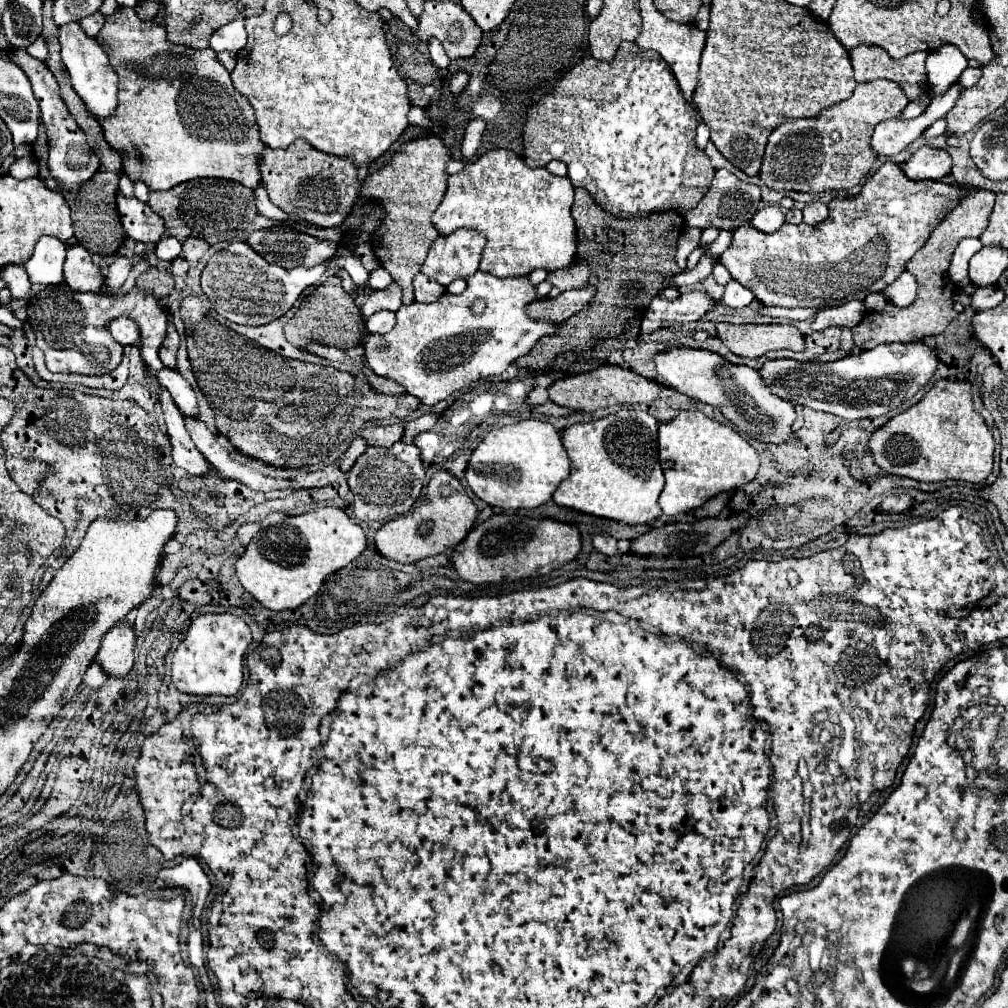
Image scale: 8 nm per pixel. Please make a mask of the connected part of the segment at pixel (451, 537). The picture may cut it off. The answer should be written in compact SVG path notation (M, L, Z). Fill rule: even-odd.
M440 470L430 478L424 502L418 504L414 508L414 512L386 522L376 532L374 546L388 560L412 564L412 562L418 562L422 558L442 554L448 548L460 544L466 538L466 534L472 530L476 516L478 516L478 510L476 510L474 502L470 500L470 496L466 494L460 480L454 478L446 470Z

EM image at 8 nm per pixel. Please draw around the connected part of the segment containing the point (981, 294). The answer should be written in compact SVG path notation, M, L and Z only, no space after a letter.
M998 286L979 287L978 292L972 296L974 310L988 310L998 306L1004 300L1004 292Z

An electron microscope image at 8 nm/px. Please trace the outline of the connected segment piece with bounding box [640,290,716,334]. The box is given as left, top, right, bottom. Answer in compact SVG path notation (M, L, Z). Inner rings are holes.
M686 292L676 300L668 300L662 296L654 296L650 300L650 306L644 312L640 332L648 334L658 328L674 328L678 324L696 322L706 312L714 308L714 300L708 292Z

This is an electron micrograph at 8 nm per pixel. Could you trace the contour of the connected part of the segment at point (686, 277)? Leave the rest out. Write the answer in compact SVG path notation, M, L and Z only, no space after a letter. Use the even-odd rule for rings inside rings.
M704 256L696 268L684 270L682 274L672 276L670 282L664 282L664 284L666 284L666 288L670 288L670 286L694 286L696 282L704 280L710 272L712 272L712 260L708 256Z

